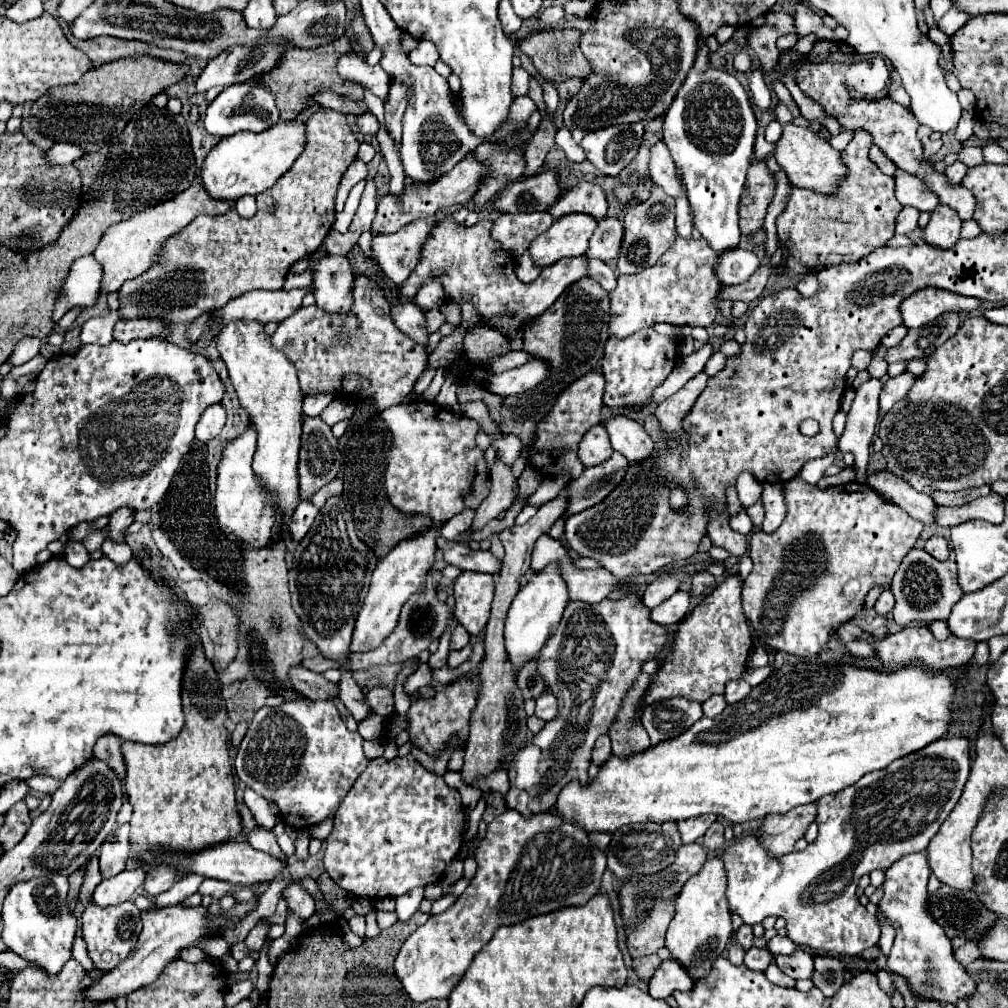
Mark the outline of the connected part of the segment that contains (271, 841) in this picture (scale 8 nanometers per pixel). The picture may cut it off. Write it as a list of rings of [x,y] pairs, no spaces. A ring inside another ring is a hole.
[[[257,826],[255,830],[249,830],[247,842],[249,842],[251,846],[255,846],[257,850],[261,850],[261,852],[267,852],[267,854],[271,854],[271,856],[275,856],[275,858],[287,860],[287,858],[283,856],[283,852],[281,852],[279,844],[277,844],[277,838],[275,838],[273,830],[267,830],[267,828],[263,828],[263,826]]]

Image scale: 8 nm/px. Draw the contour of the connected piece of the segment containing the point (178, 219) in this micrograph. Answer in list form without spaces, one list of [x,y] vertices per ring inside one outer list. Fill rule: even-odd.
[[[193,182],[187,190],[173,196],[171,200],[161,202],[155,208],[151,206],[151,208],[131,216],[129,220],[111,226],[111,230],[107,230],[107,234],[103,234],[103,238],[95,250],[95,258],[103,264],[103,292],[105,294],[115,292],[127,280],[133,280],[133,278],[141,276],[143,272],[147,272],[157,262],[157,256],[161,254],[163,244],[169,238],[173,238],[175,234],[179,234],[185,226],[189,226],[199,214],[217,216],[217,214],[229,212],[233,206],[235,206],[235,200],[211,198],[209,192],[203,188],[203,184]]]

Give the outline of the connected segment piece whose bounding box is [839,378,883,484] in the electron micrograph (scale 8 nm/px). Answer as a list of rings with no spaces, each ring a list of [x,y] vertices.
[[[875,378],[867,380],[857,388],[857,396],[847,414],[845,432],[839,438],[839,450],[851,452],[855,456],[855,482],[867,482],[867,464],[871,454],[871,442],[875,434],[875,424],[879,420],[879,392],[883,384]]]

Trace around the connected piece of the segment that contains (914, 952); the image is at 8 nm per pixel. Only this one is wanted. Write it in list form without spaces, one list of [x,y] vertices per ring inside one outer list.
[[[909,854],[909,858],[901,858],[895,866],[887,868],[885,874],[885,894],[879,908],[897,932],[893,948],[887,956],[887,970],[899,974],[915,998],[935,1000],[939,1004],[957,1004],[959,1000],[969,998],[975,992],[977,982],[969,976],[965,966],[955,960],[951,940],[927,910],[929,866],[925,854]]]

